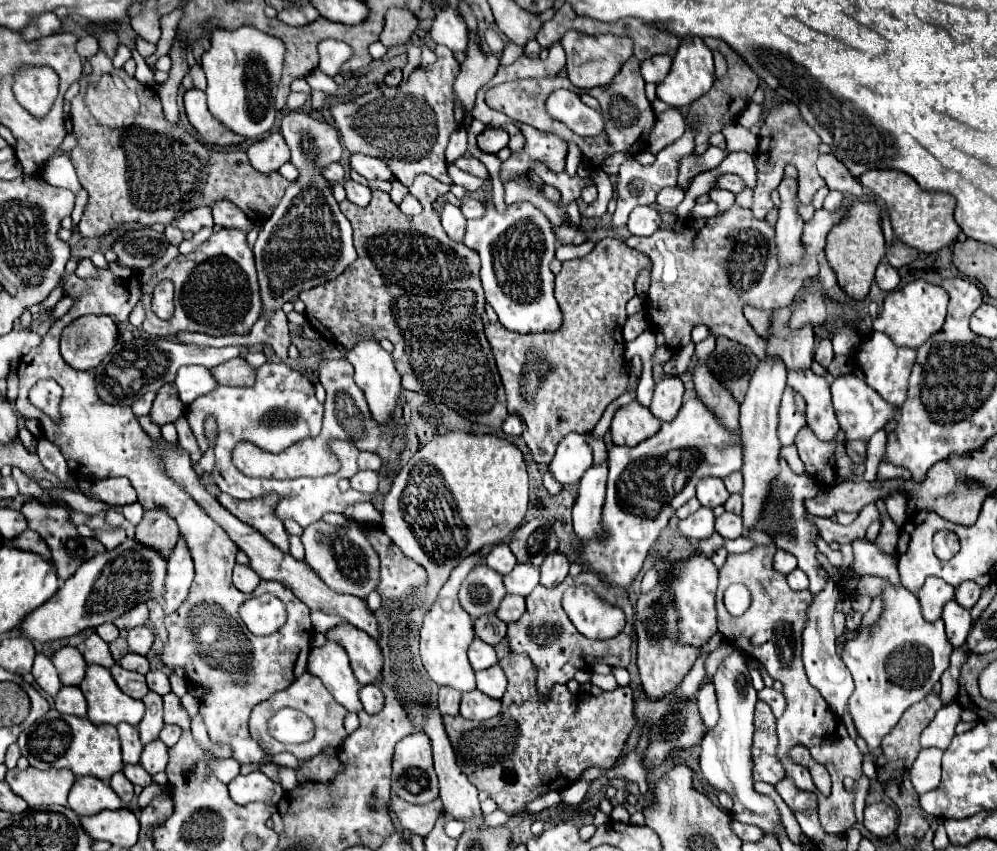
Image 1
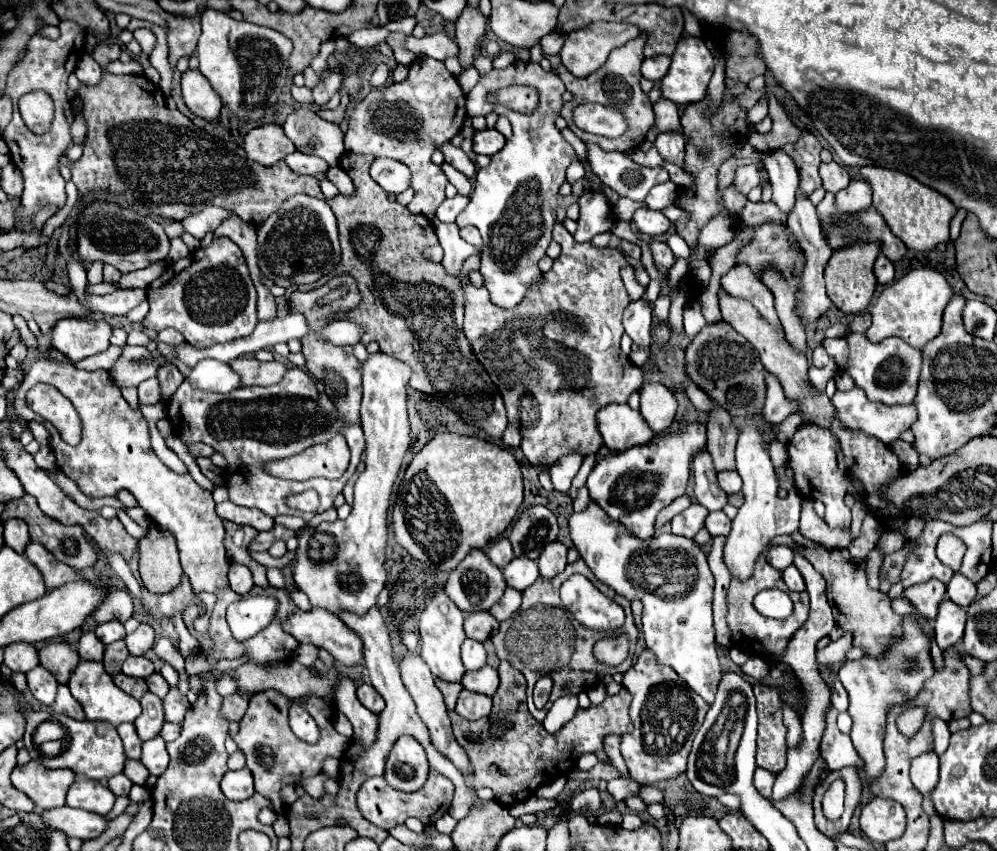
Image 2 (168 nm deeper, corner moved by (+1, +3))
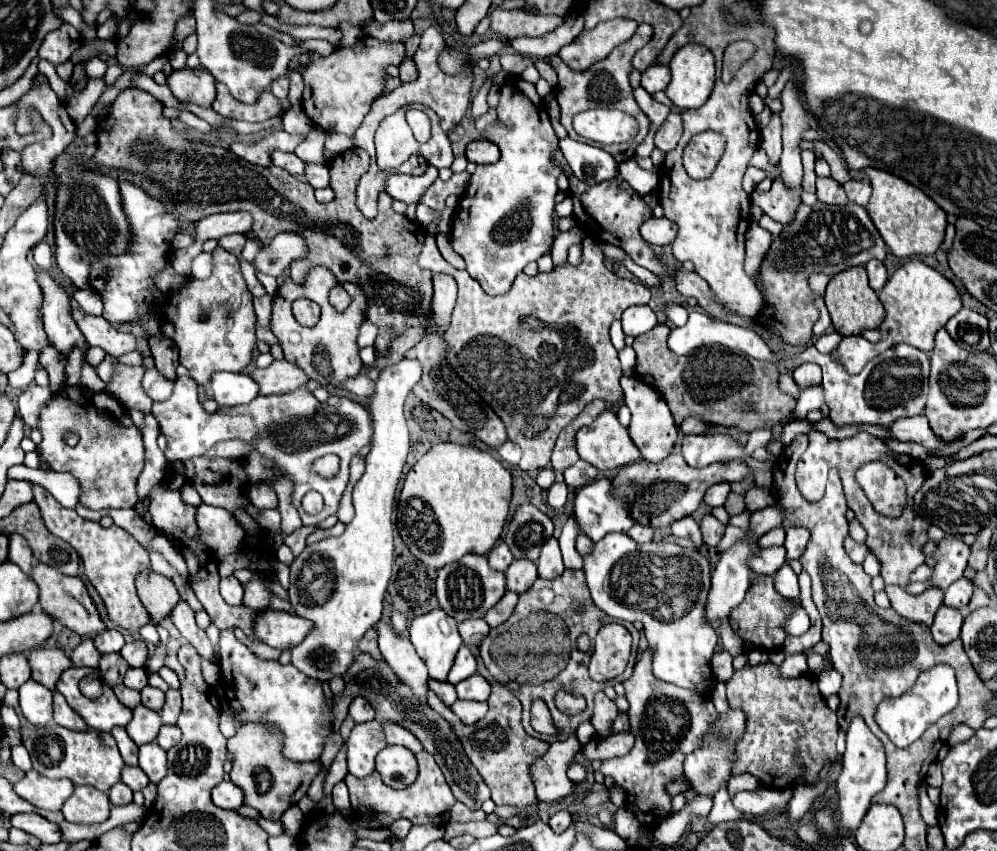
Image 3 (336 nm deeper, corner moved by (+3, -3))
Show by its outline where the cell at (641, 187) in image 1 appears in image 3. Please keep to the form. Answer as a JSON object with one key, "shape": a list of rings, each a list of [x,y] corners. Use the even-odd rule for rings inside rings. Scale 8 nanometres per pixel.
{"shape":[[[562,139],[560,149],[574,175],[584,183],[602,183],[606,179],[618,179],[618,163],[610,153],[602,151],[600,147],[574,139]]]}

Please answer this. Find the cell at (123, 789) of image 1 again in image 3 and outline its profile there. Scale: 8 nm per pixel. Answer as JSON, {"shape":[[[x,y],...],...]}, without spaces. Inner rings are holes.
{"shape":[[[116,783],[110,791],[108,791],[108,797],[110,797],[110,801],[114,803],[114,805],[128,805],[128,803],[132,803],[132,791],[130,791],[130,787],[126,787],[126,783]]]}

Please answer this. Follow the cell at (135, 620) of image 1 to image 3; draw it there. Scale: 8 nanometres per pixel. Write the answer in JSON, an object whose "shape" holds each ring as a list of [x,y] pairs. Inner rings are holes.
{"shape":[[[44,563],[34,565],[30,577],[40,587],[40,605],[44,609],[44,613],[60,619],[68,629],[72,629],[84,637],[94,637],[94,635],[106,631],[106,625],[104,625],[90,593],[88,593],[88,589],[80,577],[66,577],[66,575],[54,571],[54,567],[46,567]]]}

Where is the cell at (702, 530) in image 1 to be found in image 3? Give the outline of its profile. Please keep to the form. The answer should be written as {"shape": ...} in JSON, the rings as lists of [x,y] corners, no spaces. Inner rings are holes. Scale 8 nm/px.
{"shape":[[[684,517],[684,519],[674,521],[674,523],[670,525],[670,529],[672,529],[672,535],[674,535],[674,537],[690,537],[690,539],[696,543],[696,547],[702,545],[700,527],[698,527],[698,523],[696,523],[692,517]]]}

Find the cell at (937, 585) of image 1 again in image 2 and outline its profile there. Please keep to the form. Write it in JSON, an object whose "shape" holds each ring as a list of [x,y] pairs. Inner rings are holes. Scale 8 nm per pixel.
{"shape":[[[926,581],[922,585],[914,585],[904,589],[904,597],[920,611],[922,617],[934,621],[938,613],[938,605],[946,595],[946,585],[940,581]]]}

